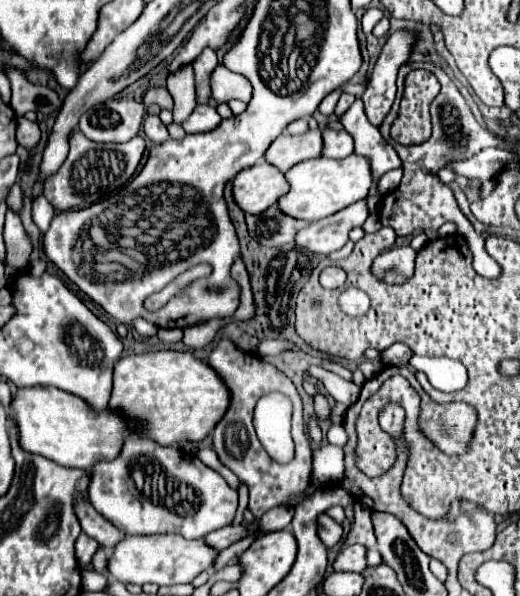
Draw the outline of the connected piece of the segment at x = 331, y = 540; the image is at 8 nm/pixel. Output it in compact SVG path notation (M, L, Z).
M321 514L319 516L319 538L323 540L323 544L327 548L333 548L333 546L337 546L341 542L343 528L333 518L329 518L327 514Z

